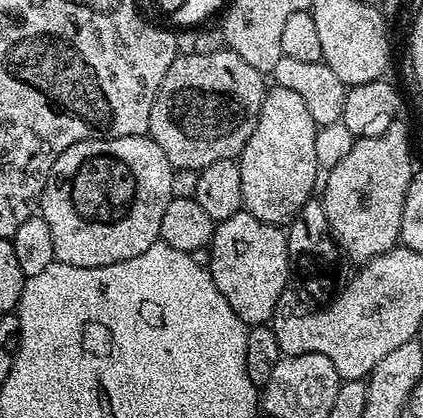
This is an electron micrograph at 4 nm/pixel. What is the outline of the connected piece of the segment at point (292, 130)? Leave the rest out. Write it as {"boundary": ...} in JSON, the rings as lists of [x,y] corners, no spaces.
{"boundary":[[[273,86],[271,90],[264,96],[264,104],[262,105],[262,113],[258,117],[258,125],[254,125],[254,133],[250,133],[250,141],[246,141],[246,145],[242,149],[242,153],[238,157],[240,172],[242,173],[242,201],[244,202],[243,210],[249,211],[254,217],[258,217],[267,223],[275,223],[277,225],[287,224],[302,209],[302,205],[306,205],[309,199],[313,198],[315,189],[318,187],[318,179],[316,183],[316,175],[318,176],[318,168],[316,166],[316,158],[314,157],[314,137],[316,136],[317,125],[314,117],[310,117],[310,112],[306,109],[306,104],[302,102],[302,97],[298,97],[298,93],[294,93],[285,87]]]}

